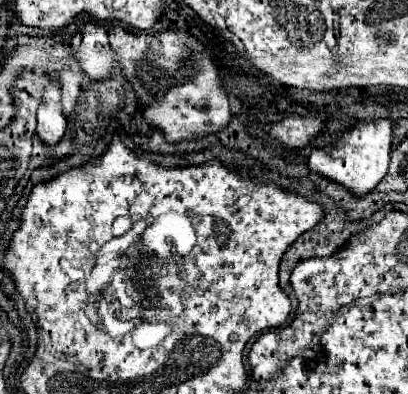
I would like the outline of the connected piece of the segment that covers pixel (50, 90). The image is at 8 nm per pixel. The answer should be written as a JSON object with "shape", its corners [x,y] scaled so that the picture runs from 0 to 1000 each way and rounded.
{"shape":[[[123,203],[123,213],[108,223],[103,259],[93,269],[93,325],[88,340],[113,365],[137,365],[162,330],[162,299],[152,284],[152,234],[147,208]]]}

